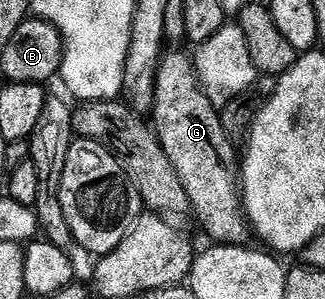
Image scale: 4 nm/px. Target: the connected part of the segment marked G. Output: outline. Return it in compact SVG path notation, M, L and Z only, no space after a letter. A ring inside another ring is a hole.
M173 51L162 58L157 69L157 83L153 87L153 110L151 112L152 126L161 148L167 153L179 181L189 198L191 211L197 214L201 227L205 231L213 231L218 244L240 247L248 244L251 239L251 224L245 213L243 202L243 188L239 178L239 155L233 152L234 140L223 129L218 108L201 90L197 82L195 63L181 51Z

